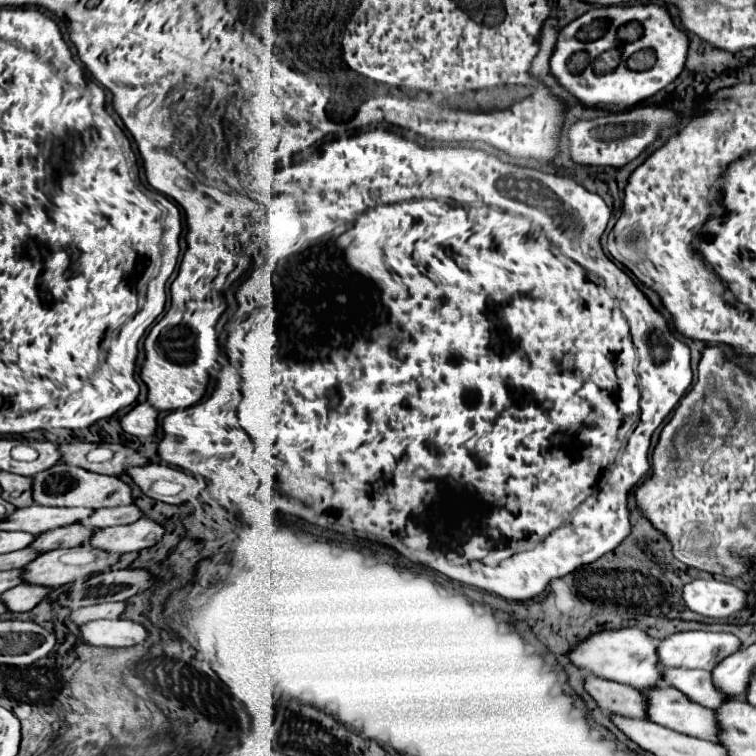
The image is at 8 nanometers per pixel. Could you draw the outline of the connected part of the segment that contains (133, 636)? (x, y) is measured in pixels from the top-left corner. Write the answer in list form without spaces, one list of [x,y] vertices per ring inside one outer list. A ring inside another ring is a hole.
[[[129,619],[113,621],[91,621],[81,627],[81,635],[89,645],[97,647],[131,647],[143,643],[149,637],[149,631]]]

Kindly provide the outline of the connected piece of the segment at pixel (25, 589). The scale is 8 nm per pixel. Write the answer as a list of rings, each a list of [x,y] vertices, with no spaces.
[[[21,585],[17,589],[9,589],[9,593],[5,593],[5,597],[1,599],[9,605],[9,611],[31,611],[41,601],[45,601],[49,593],[51,593],[51,587]]]

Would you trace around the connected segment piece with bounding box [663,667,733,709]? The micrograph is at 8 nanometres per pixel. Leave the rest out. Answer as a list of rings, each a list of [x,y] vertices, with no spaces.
[[[663,667],[663,679],[665,679],[665,683],[683,691],[691,701],[701,703],[709,709],[719,709],[721,705],[725,705],[727,701],[733,699],[715,687],[715,683],[711,681],[711,673],[707,673],[707,671],[665,669]]]

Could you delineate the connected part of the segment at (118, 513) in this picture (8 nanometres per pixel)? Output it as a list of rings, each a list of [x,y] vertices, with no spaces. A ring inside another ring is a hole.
[[[137,505],[107,507],[107,509],[97,509],[93,513],[93,517],[89,517],[89,521],[83,521],[83,523],[105,529],[105,527],[113,527],[113,525],[129,525],[141,517],[143,517],[143,511]]]

